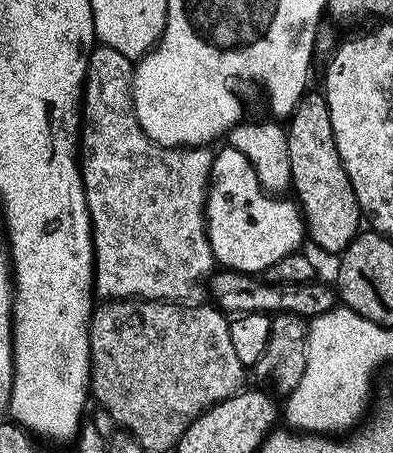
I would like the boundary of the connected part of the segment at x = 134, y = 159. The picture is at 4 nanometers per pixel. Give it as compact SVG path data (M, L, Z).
M99 44L90 52L80 110L80 168L94 240L94 291L102 299L198 303L216 262L206 238L206 188L214 153L206 147L163 149L140 127L134 110L131 58Z

